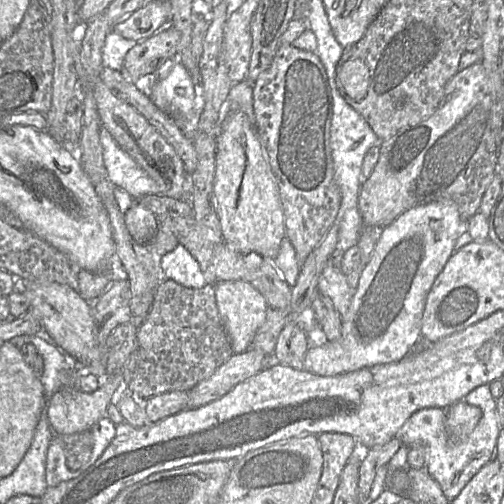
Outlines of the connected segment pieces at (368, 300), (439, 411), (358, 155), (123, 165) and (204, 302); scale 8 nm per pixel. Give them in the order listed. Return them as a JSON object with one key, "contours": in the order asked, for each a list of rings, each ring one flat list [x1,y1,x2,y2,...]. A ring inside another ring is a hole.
{"contours":[[[445,199,414,207,383,228,372,258,360,275,349,312,342,318,341,337,337,341,308,348,303,368,317,375,332,376,397,362,408,355,420,339,424,340,421,326,426,300,436,278,455,252,461,222,457,204]],[[426,407,415,411,402,425,397,433,402,445,412,447,423,445,426,448,426,464,429,474,439,483,449,502,456,498,471,478,489,461,495,457,495,443,489,443,492,429,489,429,489,413,482,415,474,430,466,438,449,436,446,428,446,408]],[[330,76,328,80,333,96,330,145,334,164,334,180,341,192,341,205,337,214,337,219,341,219,345,211,358,208,359,193,363,184,363,160,372,146,379,143,380,147,380,140,367,121,341,96]],[[101,126,100,143,108,180,126,190,134,199,148,194,160,194,155,181,117,144,111,134]],[[163,279,152,307,137,332,137,345,122,368,127,387,140,400,174,390,189,391,233,354,215,299,215,285,184,287]]]}

